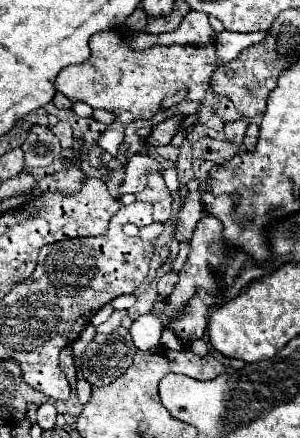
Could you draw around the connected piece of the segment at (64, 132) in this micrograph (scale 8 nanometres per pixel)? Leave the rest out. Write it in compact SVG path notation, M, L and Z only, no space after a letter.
M59 122L55 126L49 126L49 130L61 140L61 148L67 150L73 146L73 132L71 132L71 126L69 122Z

